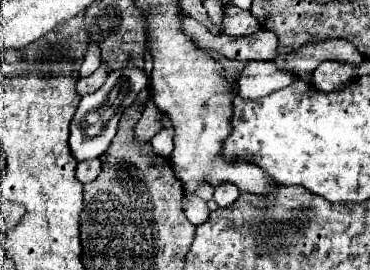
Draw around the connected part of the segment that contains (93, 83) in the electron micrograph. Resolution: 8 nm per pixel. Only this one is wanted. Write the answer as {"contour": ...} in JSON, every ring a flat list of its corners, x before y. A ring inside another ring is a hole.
{"contour":[[103,66,97,68,91,76,87,76,87,78,79,78,79,82,77,82,77,92,79,92,81,96,85,96,85,94,91,94,91,92,99,90,107,76,109,76,109,72,107,72]]}

